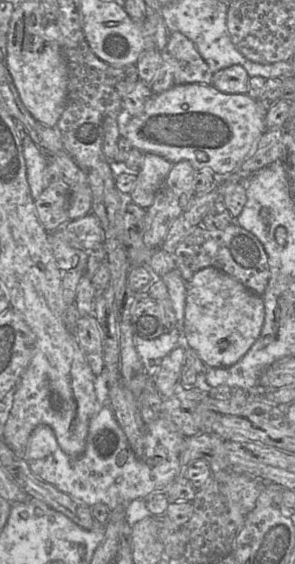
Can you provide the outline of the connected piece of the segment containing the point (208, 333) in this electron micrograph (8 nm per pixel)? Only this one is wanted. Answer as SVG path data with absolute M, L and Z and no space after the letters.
M210 266L197 271L186 283L184 334L187 345L207 367L228 367L238 362L259 337L264 323L264 302L260 295L240 281Z

